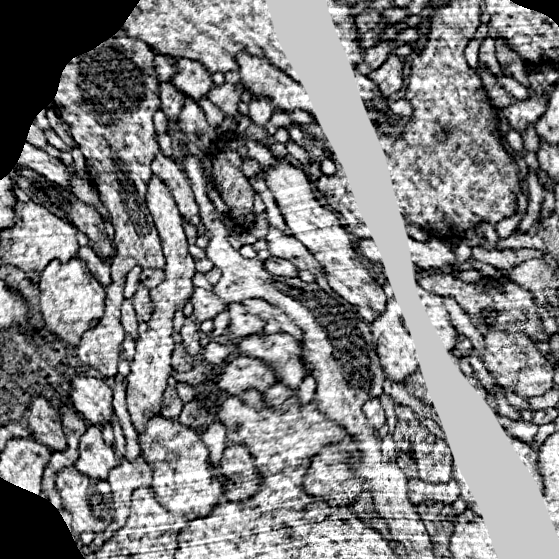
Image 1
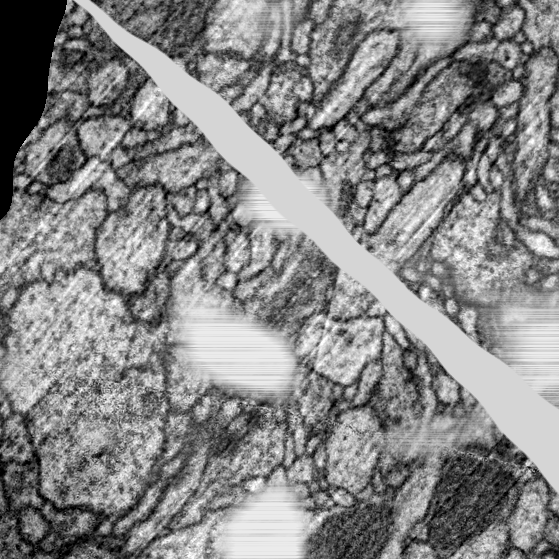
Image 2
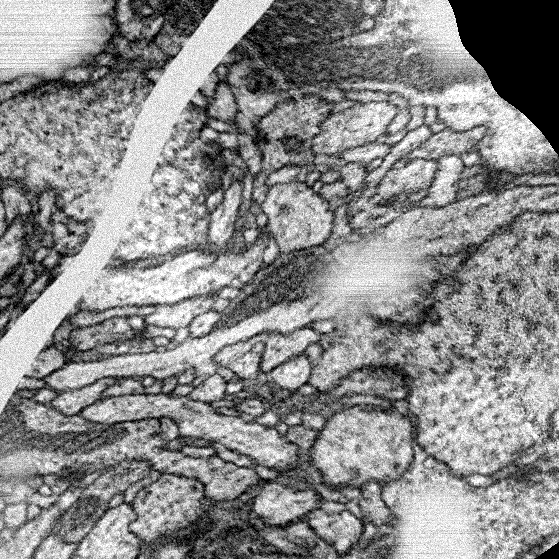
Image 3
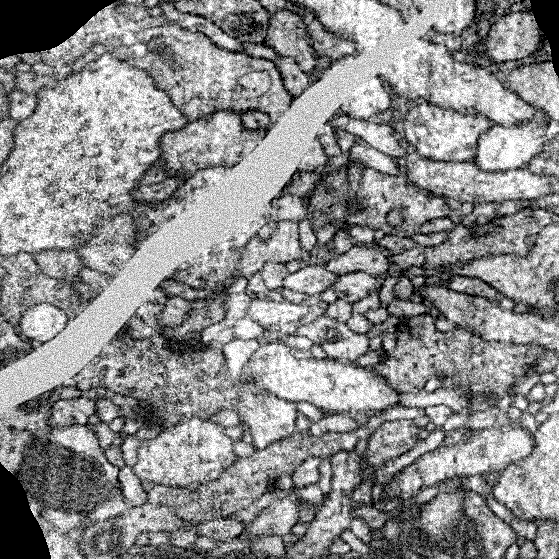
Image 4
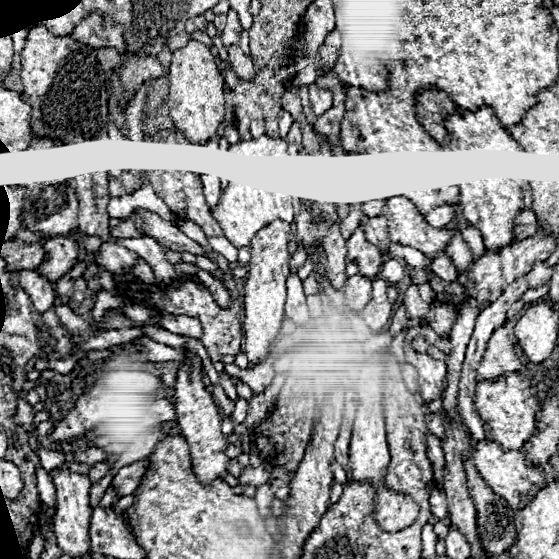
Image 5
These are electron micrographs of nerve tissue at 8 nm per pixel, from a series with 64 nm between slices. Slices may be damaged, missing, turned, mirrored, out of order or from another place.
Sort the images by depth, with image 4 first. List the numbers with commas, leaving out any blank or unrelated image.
4, 5, 2, 1, 3

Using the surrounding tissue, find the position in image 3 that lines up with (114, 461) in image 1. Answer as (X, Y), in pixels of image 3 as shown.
(350, 512)

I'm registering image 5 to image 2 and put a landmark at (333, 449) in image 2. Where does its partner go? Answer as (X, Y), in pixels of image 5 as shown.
(214, 74)

